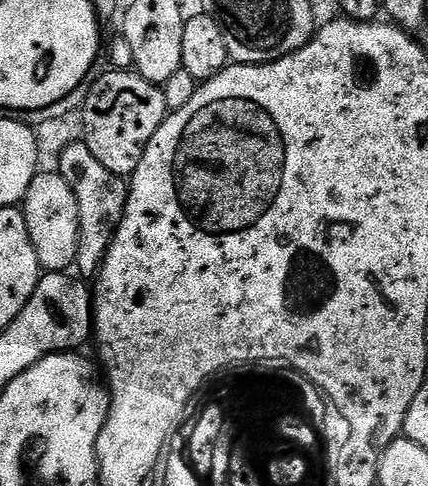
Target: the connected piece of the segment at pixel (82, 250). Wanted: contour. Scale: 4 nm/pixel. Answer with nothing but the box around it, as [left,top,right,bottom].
[59,140,129,279]

